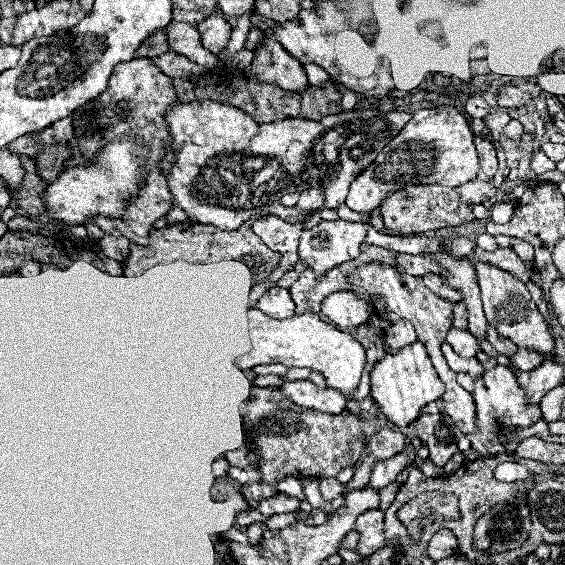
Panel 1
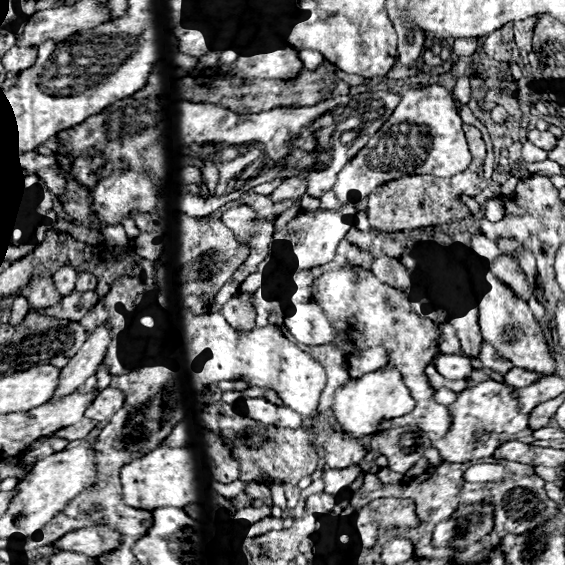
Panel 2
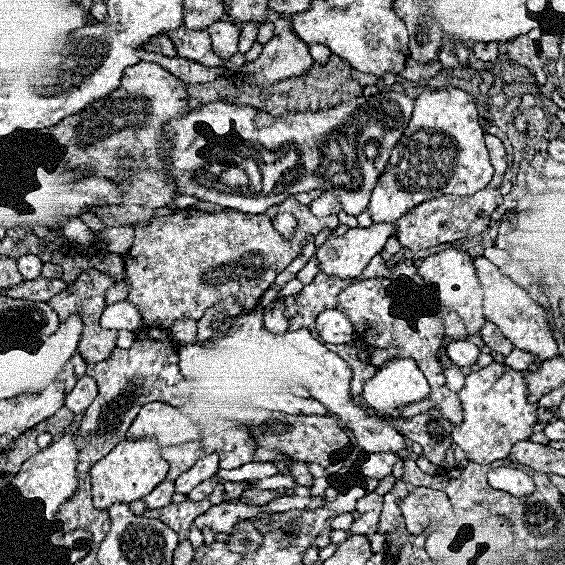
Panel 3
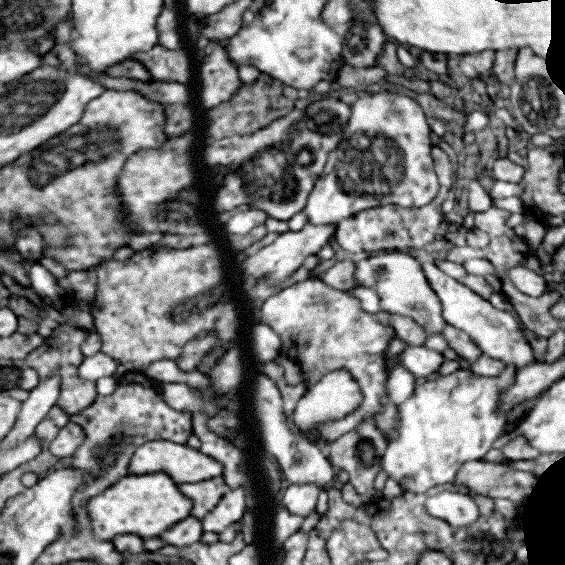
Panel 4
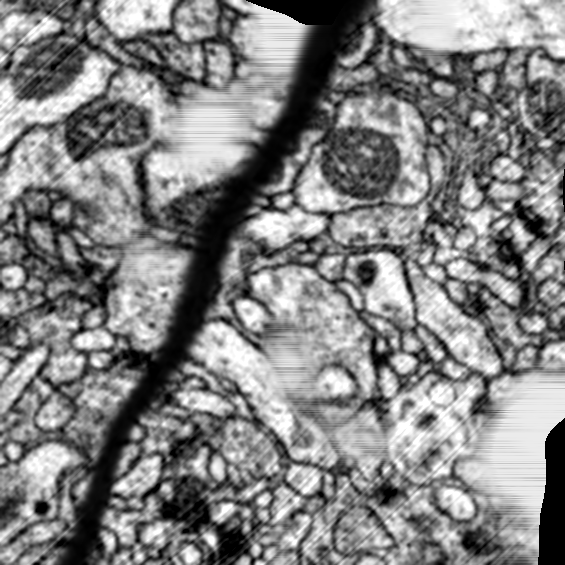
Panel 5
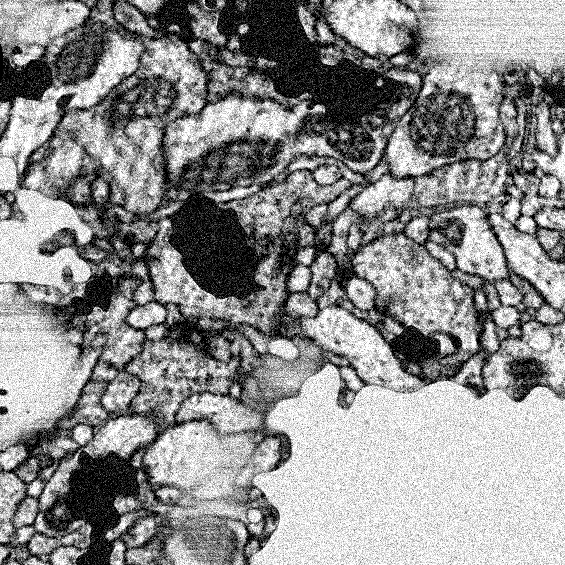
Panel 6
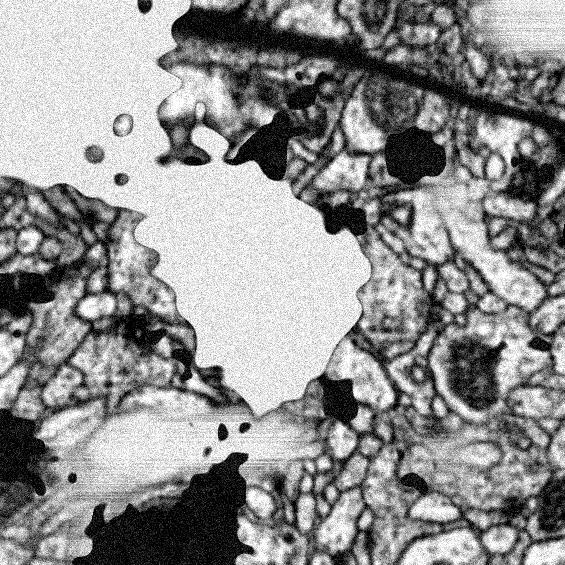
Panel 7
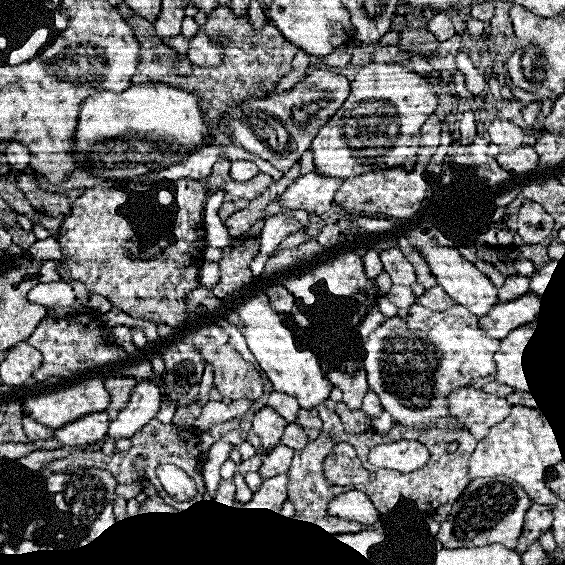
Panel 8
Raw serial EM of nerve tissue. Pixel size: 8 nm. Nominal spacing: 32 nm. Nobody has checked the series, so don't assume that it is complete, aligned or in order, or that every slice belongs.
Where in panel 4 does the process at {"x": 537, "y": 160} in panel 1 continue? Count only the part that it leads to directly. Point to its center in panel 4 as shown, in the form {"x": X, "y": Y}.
{"x": 500, "y": 190}

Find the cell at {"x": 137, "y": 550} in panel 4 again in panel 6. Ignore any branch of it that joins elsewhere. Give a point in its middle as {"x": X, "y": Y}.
{"x": 171, "y": 496}

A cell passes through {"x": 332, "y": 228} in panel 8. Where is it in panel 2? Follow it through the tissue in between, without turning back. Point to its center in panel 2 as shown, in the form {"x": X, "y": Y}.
{"x": 385, "y": 269}

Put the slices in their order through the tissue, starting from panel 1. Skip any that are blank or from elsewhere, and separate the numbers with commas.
1, 2, 3, 4, 5, 6, 7, 8

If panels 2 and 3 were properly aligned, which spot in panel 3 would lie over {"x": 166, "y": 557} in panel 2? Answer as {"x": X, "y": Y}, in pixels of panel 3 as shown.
{"x": 116, "y": 557}

